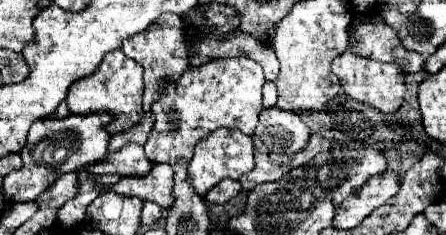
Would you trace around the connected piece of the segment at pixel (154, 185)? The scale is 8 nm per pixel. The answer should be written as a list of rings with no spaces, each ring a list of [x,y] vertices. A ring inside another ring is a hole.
[[[154,165],[152,173],[144,175],[144,177],[124,177],[120,183],[110,185],[110,187],[100,187],[100,191],[106,189],[114,189],[120,195],[128,195],[128,197],[140,197],[144,201],[154,201],[160,207],[168,209],[174,201],[172,197],[172,167],[170,165]]]

